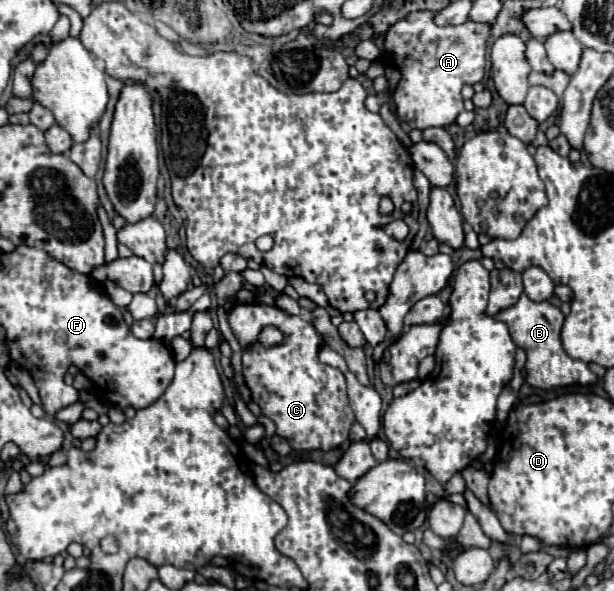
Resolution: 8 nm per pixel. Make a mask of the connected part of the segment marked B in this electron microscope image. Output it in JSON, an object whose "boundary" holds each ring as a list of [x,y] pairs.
{"boundary":[[[522,295],[516,305],[500,311],[496,315],[496,319],[504,321],[508,325],[514,343],[526,351],[526,355],[528,355],[526,381],[532,387],[538,387],[538,389],[556,389],[560,385],[562,387],[572,387],[572,385],[592,387],[598,383],[598,377],[588,369],[588,365],[584,361],[576,361],[576,359],[568,357],[568,353],[562,349],[560,331],[564,325],[564,317],[562,317],[562,311],[558,307],[554,307],[552,303],[548,303],[548,301],[536,303],[536,301],[528,299],[528,295]]]}

